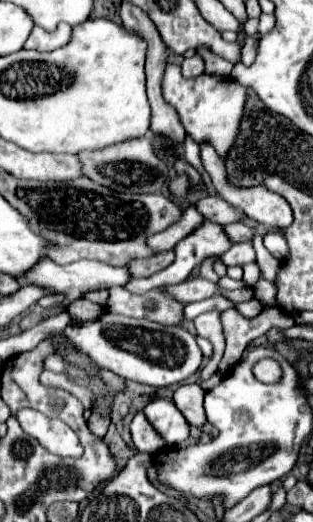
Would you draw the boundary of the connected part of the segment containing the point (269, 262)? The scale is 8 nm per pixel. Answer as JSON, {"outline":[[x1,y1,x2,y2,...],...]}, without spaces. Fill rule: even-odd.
{"outline":[[256,233,254,237,256,237,256,239,254,239,254,249,256,249,256,263,258,263,258,267,260,267,260,277,266,279,266,281,272,281,272,279,276,277,278,269,280,269,280,261,274,259,274,257,266,251,266,247,262,245,262,237,260,237,258,233]]}

